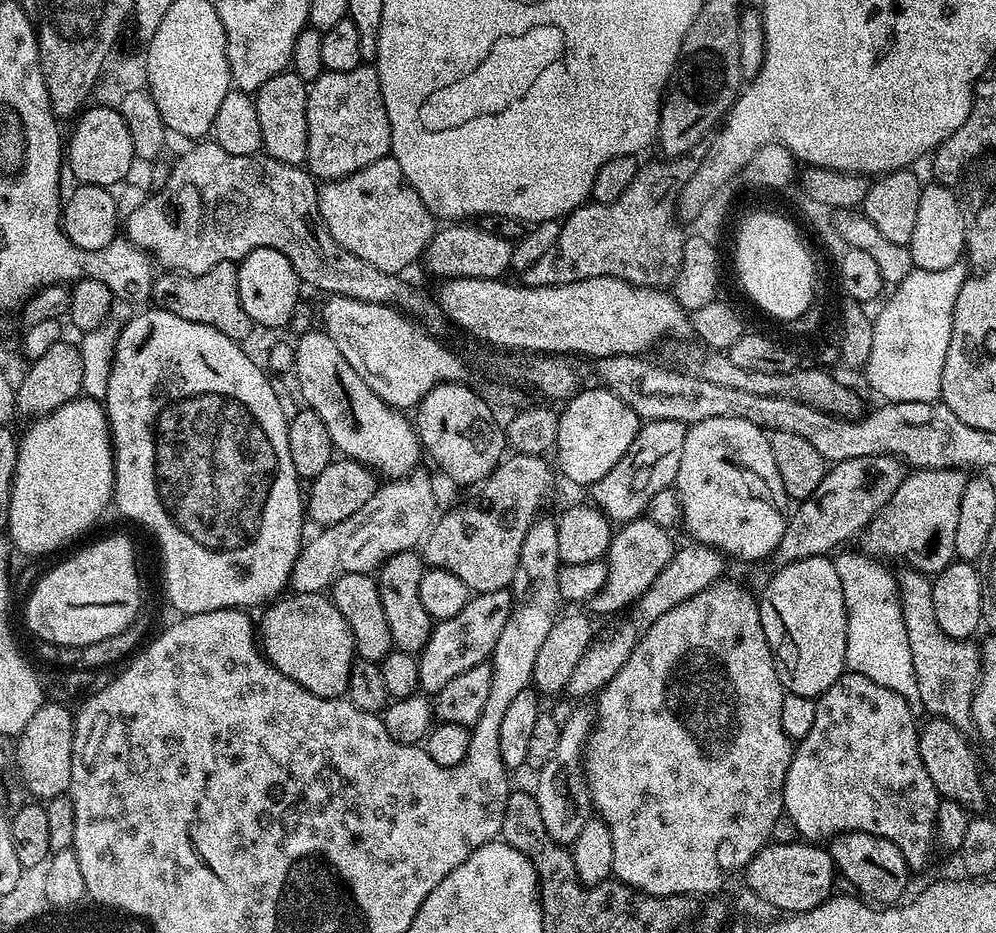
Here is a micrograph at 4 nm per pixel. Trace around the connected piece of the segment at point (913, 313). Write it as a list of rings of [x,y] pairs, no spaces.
[[[963,259],[946,266],[946,270],[922,270],[916,268],[903,282],[895,285],[892,297],[883,301],[884,309],[874,316],[874,343],[870,346],[870,358],[865,362],[862,375],[884,402],[930,402],[940,400],[942,390],[942,366],[946,366],[946,350],[950,350],[950,334],[954,322],[954,306],[958,290],[968,281],[970,268]]]

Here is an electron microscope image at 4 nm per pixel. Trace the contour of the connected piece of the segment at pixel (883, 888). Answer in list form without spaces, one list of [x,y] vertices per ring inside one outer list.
[[[842,832],[832,837],[830,851],[833,865],[838,869],[839,875],[845,876],[857,888],[855,891],[873,905],[895,905],[908,888],[910,869],[902,858],[902,850],[898,850],[894,842],[886,842],[886,838],[878,838],[865,832]]]

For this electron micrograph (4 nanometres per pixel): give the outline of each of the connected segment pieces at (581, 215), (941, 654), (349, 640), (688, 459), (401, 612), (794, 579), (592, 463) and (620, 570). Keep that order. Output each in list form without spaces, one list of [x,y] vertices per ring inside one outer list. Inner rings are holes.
[[[672,158],[664,162],[668,164],[637,167],[634,182],[626,186],[622,198],[609,204],[585,202],[575,208],[572,213],[563,217],[558,242],[554,242],[554,246],[550,246],[550,250],[546,250],[546,254],[542,254],[542,258],[538,258],[538,262],[534,262],[534,266],[523,273],[523,283],[530,288],[537,288],[569,284],[586,278],[613,276],[639,288],[667,289],[676,281],[676,275],[682,266],[686,232],[680,229],[681,221],[677,219],[678,201],[684,181],[694,172],[693,161],[690,161],[688,158]]]
[[[905,567],[904,573],[897,575],[896,587],[900,589],[902,620],[906,622],[906,638],[910,641],[910,658],[914,662],[914,678],[918,678],[918,698],[921,709],[932,718],[950,722],[955,728],[968,730],[972,728],[972,696],[980,681],[980,644],[971,639],[950,638],[938,626],[938,617],[934,614],[932,597],[932,580],[915,568]]]
[[[297,592],[269,603],[263,612],[264,617],[258,620],[258,643],[264,659],[282,670],[286,678],[294,678],[298,686],[310,690],[310,694],[331,700],[343,697],[348,691],[352,664],[358,657],[354,634],[346,626],[346,618],[338,614],[338,606],[319,592]]]
[[[706,418],[688,428],[686,442],[682,446],[682,462],[678,462],[678,474],[674,485],[676,493],[680,495],[680,507],[682,509],[682,528],[689,532],[691,539],[697,544],[705,544],[724,553],[725,557],[737,556],[740,560],[767,559],[775,552],[778,542],[785,533],[785,522],[788,517],[789,498],[782,486],[782,478],[779,477],[778,466],[775,465],[773,450],[770,449],[770,439],[764,429],[754,426],[754,422],[746,422],[746,418]]]
[[[413,550],[394,554],[375,573],[378,594],[382,598],[382,611],[386,614],[392,646],[397,652],[419,654],[432,633],[433,618],[426,614],[426,606],[422,606],[422,598],[418,594],[418,586],[425,571],[426,565],[421,553]]]
[[[815,556],[814,558],[802,558],[798,562],[790,562],[782,568],[777,568],[771,573],[768,585],[764,588],[764,593],[759,593],[758,603],[760,605],[760,617],[762,618],[762,630],[766,630],[766,642],[770,646],[772,656],[776,659],[776,673],[780,683],[784,685],[788,692],[802,694],[819,698],[834,682],[840,677],[845,669],[846,662],[846,626],[848,625],[848,615],[846,614],[846,602],[842,598],[842,581],[838,579],[838,570],[835,563],[828,556]]]
[[[603,386],[595,387],[585,387],[577,392],[571,400],[563,405],[560,412],[554,464],[559,475],[561,472],[572,484],[591,486],[594,482],[598,482],[598,478],[602,478],[602,474],[610,474],[610,470],[614,470],[614,462],[618,462],[618,458],[622,458],[622,454],[626,454],[630,450],[642,423],[640,416],[634,414],[634,410],[630,410],[630,406],[626,406],[626,402],[622,402],[622,398],[618,398]]]
[[[646,518],[629,520],[628,523],[619,525],[613,531],[612,541],[606,553],[606,582],[602,590],[598,590],[598,594],[586,601],[587,611],[597,617],[608,616],[611,612],[623,613],[631,608],[634,601],[642,598],[642,594],[650,590],[654,578],[658,578],[658,574],[662,574],[662,570],[672,561],[674,543],[672,544],[668,536],[671,536],[669,529]]]

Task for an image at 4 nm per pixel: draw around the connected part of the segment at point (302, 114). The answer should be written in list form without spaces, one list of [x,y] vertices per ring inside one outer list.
[[[291,70],[278,74],[254,93],[258,123],[262,125],[263,151],[283,164],[303,165],[308,158],[306,102],[308,84]]]

